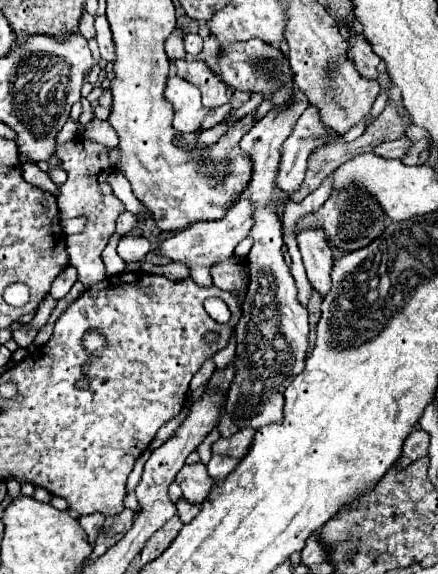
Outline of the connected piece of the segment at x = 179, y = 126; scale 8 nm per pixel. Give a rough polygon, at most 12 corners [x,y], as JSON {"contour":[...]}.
{"contour":[[167,78],[165,98],[173,104],[173,128],[197,132],[207,108],[197,86]]}

